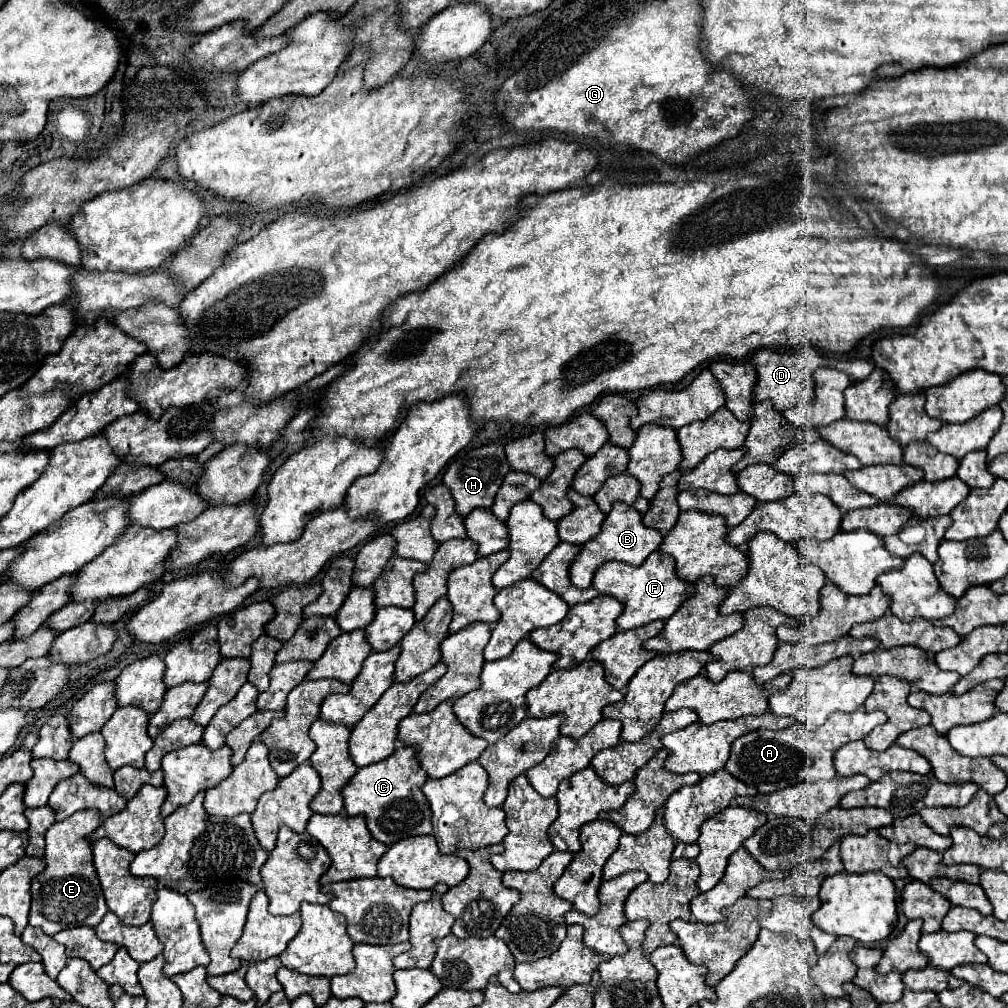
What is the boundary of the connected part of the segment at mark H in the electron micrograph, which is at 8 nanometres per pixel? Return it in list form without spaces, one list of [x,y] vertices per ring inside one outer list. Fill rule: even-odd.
[[[491,443],[479,449],[471,449],[471,451],[463,451],[459,453],[447,467],[445,475],[443,475],[443,485],[451,491],[451,497],[455,501],[455,511],[465,517],[469,515],[473,509],[483,507],[489,509],[493,505],[493,497],[503,481],[503,477],[511,471],[505,453],[503,453],[503,445],[501,443]]]

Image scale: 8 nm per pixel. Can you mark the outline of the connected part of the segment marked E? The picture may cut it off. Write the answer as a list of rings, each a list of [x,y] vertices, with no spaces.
[[[95,809],[77,811],[71,817],[57,821],[47,833],[45,849],[45,871],[31,881],[31,911],[29,925],[43,929],[47,935],[55,935],[69,927],[89,925],[95,927],[109,911],[99,887],[99,879],[93,867],[91,843],[85,839],[91,831],[101,825],[101,817]]]

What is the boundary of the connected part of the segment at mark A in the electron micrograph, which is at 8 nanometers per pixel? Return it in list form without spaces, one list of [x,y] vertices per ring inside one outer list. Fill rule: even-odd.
[[[853,711],[853,713],[831,713],[821,727],[807,727],[793,723],[783,731],[751,731],[731,745],[731,757],[725,769],[745,785],[753,785],[759,793],[773,793],[777,789],[801,783],[833,779],[833,753],[845,743],[863,739],[871,729],[883,725],[887,717],[883,711]]]

